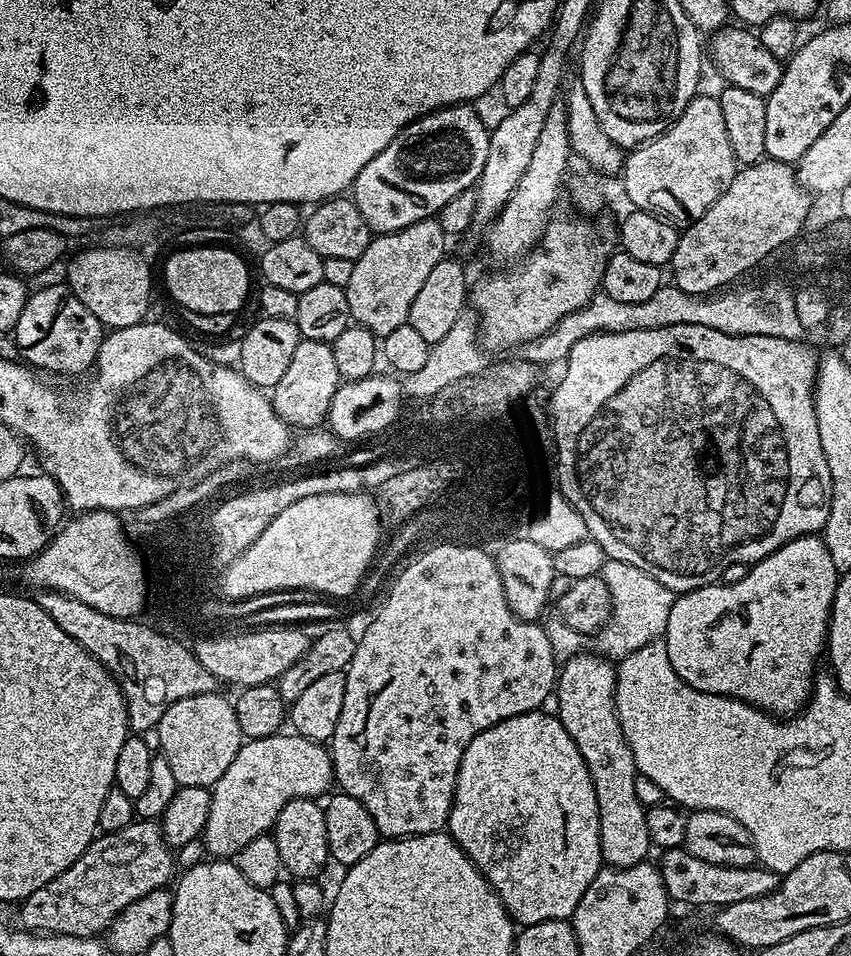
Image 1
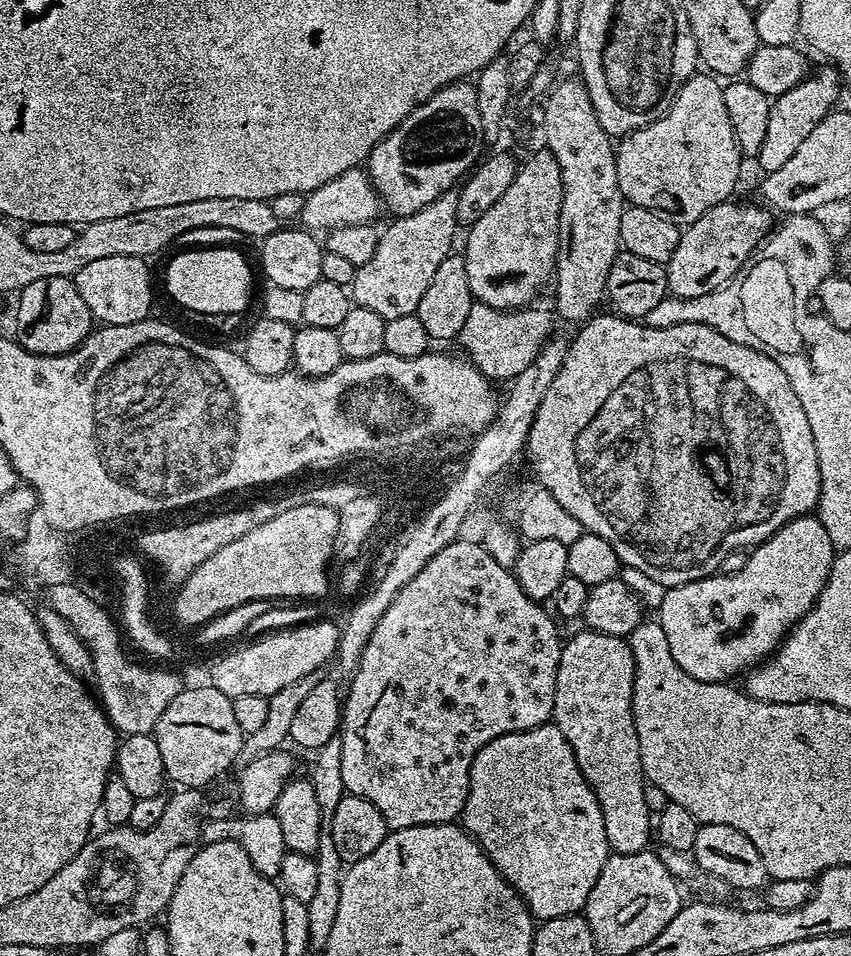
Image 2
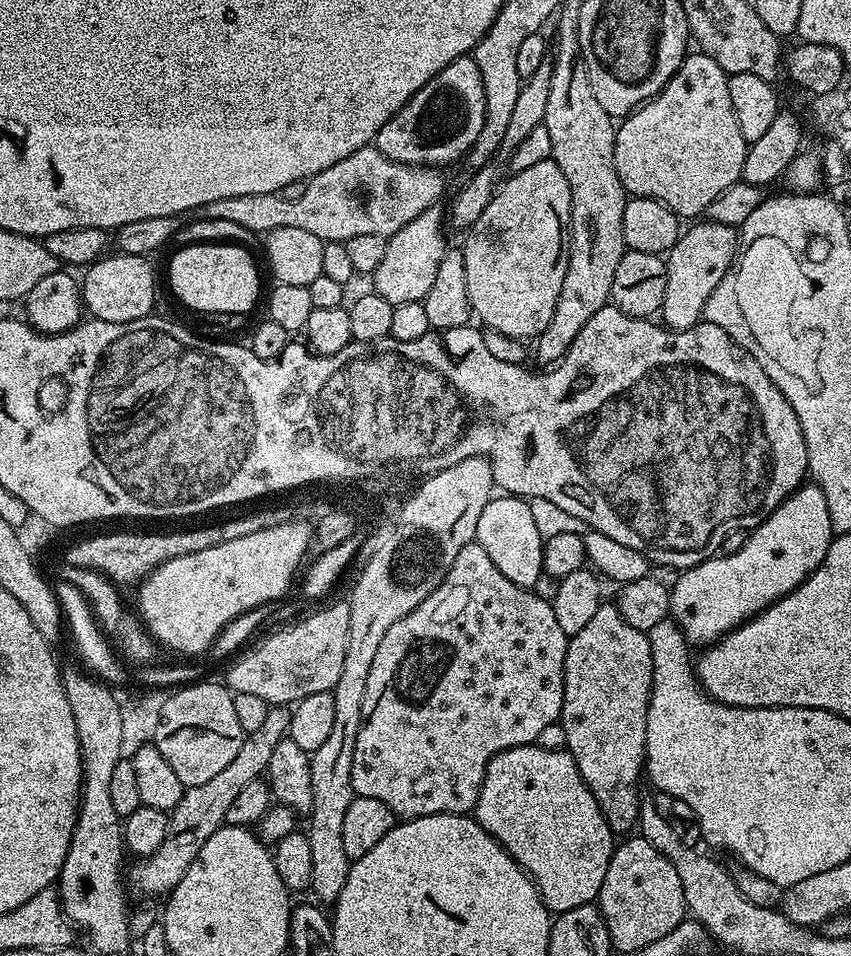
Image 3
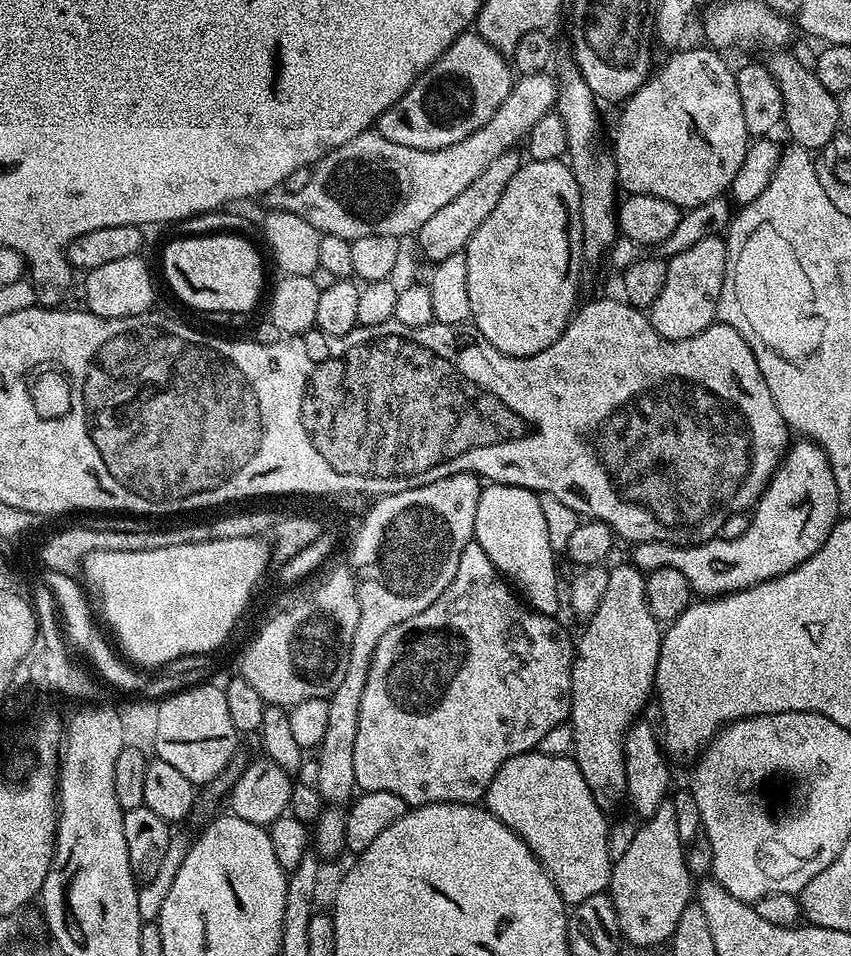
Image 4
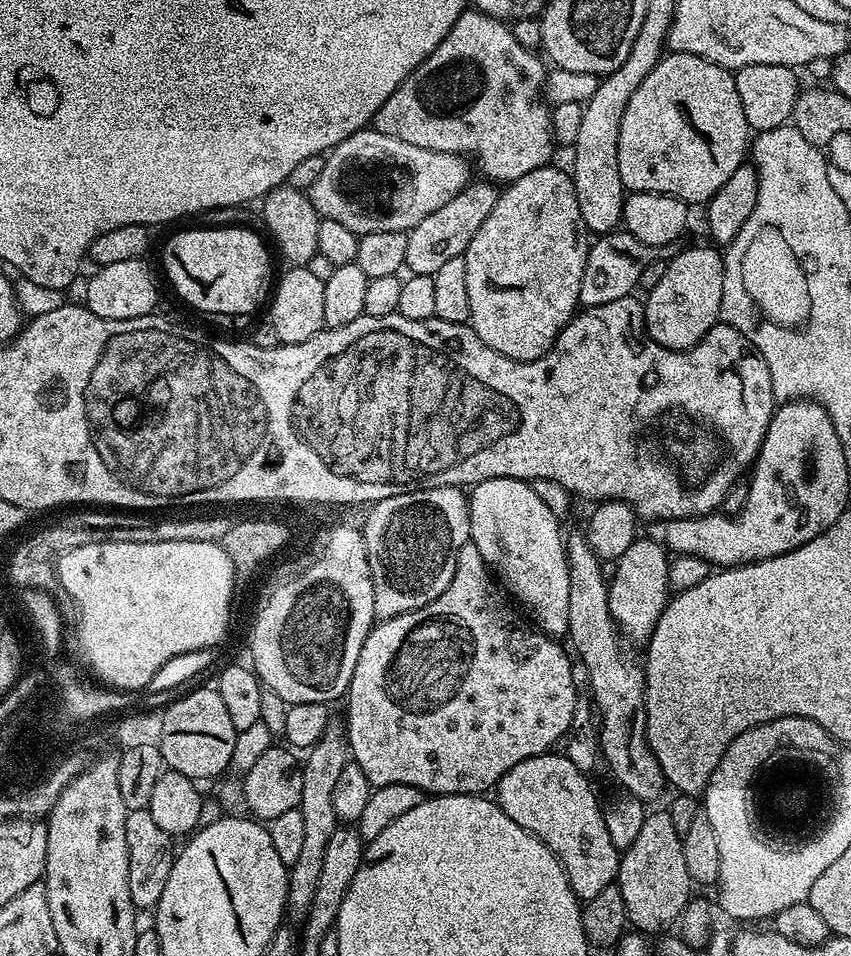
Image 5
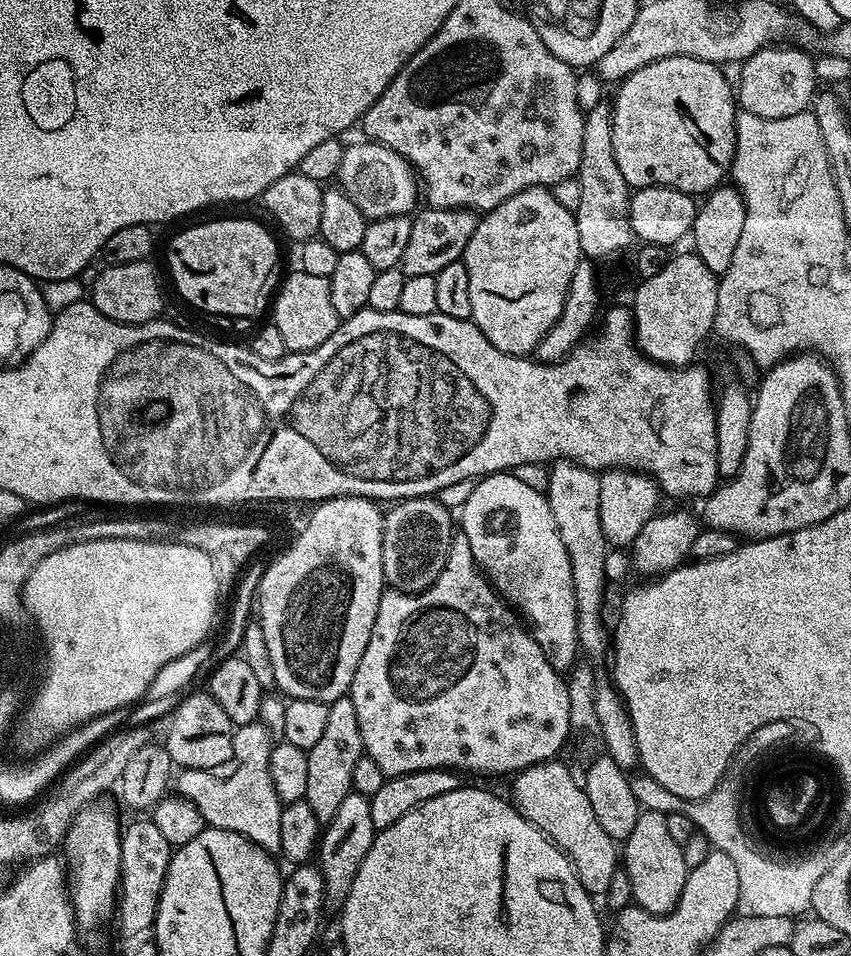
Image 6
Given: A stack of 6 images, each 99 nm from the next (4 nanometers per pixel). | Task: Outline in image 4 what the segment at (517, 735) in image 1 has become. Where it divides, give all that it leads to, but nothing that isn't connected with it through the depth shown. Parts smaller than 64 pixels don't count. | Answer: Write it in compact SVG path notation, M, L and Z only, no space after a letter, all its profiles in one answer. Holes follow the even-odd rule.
M544 750L523 752L510 758L494 774L488 792L483 798L489 812L494 814L507 828L514 830L522 842L538 858L538 862L548 872L560 897L565 904L575 906L586 902L586 898L594 898L594 894L604 892L608 887L608 879L612 877L613 853L608 853L610 841L605 809L594 802L594 794L590 794L590 786L586 786L586 778L582 778L582 770L578 770L575 759L571 755L547 756Z

